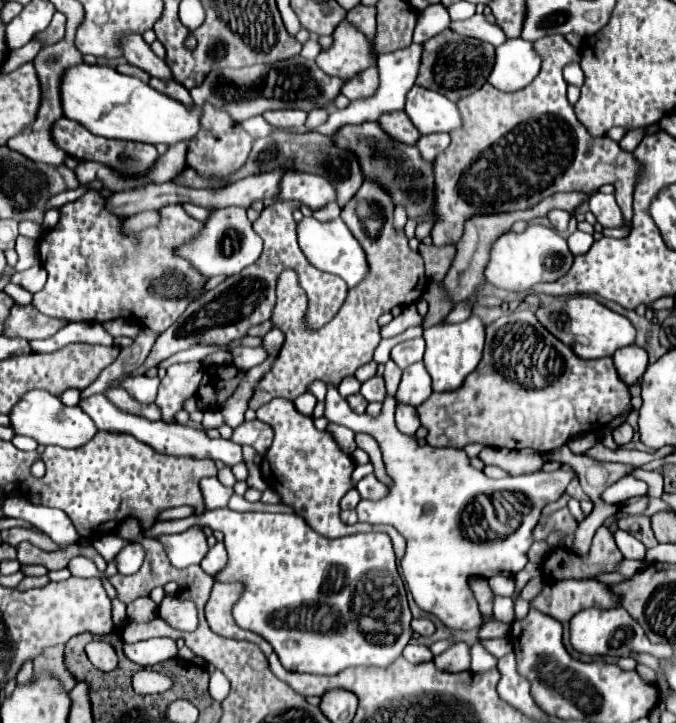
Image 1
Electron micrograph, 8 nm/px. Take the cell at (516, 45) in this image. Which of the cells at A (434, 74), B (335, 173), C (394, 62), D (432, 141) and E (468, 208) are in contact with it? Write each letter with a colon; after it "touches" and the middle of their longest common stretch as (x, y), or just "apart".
A: touches (493, 64)
B: apart
C: apart
D: apart
E: touches (528, 83)

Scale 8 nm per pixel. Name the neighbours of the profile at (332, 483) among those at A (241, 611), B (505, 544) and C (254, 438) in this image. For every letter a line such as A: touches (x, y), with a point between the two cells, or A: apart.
A: touches (349, 534)
B: touches (393, 527)
C: touches (271, 429)

